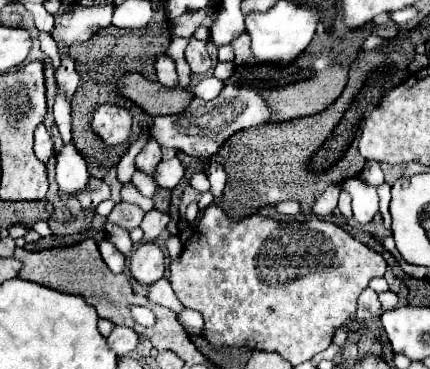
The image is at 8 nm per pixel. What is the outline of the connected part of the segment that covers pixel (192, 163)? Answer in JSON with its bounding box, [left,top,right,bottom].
[176,153,208,181]

